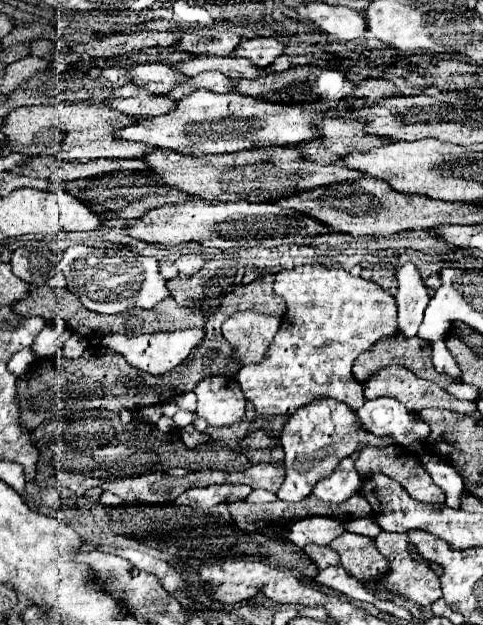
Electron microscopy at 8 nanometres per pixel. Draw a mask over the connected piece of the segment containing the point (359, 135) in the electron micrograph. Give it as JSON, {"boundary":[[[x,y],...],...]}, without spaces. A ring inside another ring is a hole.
{"boundary":[[[325,119],[321,121],[321,137],[315,141],[299,143],[305,159],[339,165],[339,157],[343,153],[367,153],[367,149],[375,149],[379,145],[387,145],[387,137],[371,137],[359,121],[351,119]]]}

